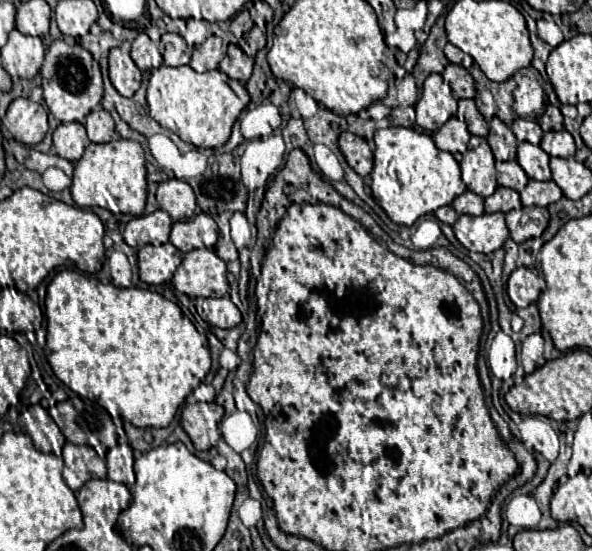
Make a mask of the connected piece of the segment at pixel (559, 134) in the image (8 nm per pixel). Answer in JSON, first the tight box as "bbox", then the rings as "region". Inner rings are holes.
{"bbox":[540,129,576,157],"region":[[[562,129],[562,131],[548,131],[542,137],[540,147],[550,155],[550,157],[574,157],[576,147],[572,135]]]}

